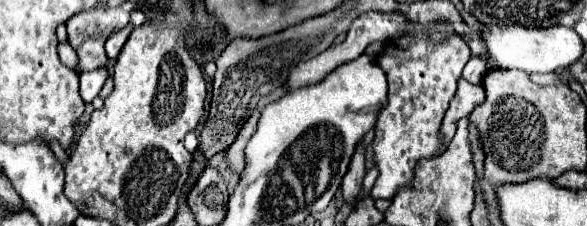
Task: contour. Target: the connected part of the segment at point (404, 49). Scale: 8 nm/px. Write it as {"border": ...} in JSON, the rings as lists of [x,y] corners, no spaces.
{"border":[[[419,28],[415,36],[395,36],[387,42],[385,52],[377,56],[377,62],[385,68],[389,80],[389,104],[375,124],[373,150],[375,164],[379,166],[379,178],[371,190],[375,200],[393,200],[403,186],[409,186],[415,180],[417,162],[421,158],[439,156],[445,148],[439,132],[441,122],[469,56],[471,50],[461,36],[451,36],[447,44],[431,44],[423,28]]]}

